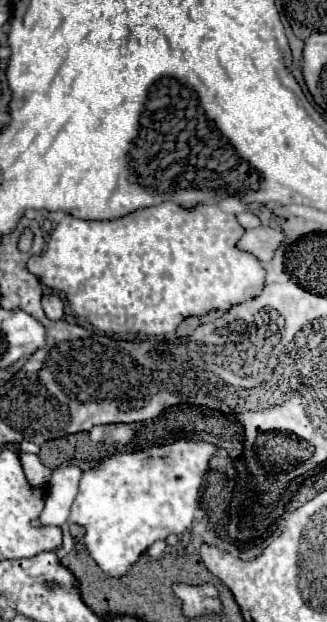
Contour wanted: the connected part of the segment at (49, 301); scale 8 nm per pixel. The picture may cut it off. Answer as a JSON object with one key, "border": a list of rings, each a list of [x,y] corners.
{"border":[[[54,293],[42,297],[42,307],[44,307],[46,317],[52,319],[52,321],[58,321],[58,319],[64,315],[64,303],[62,303],[60,297],[54,295]]]}

